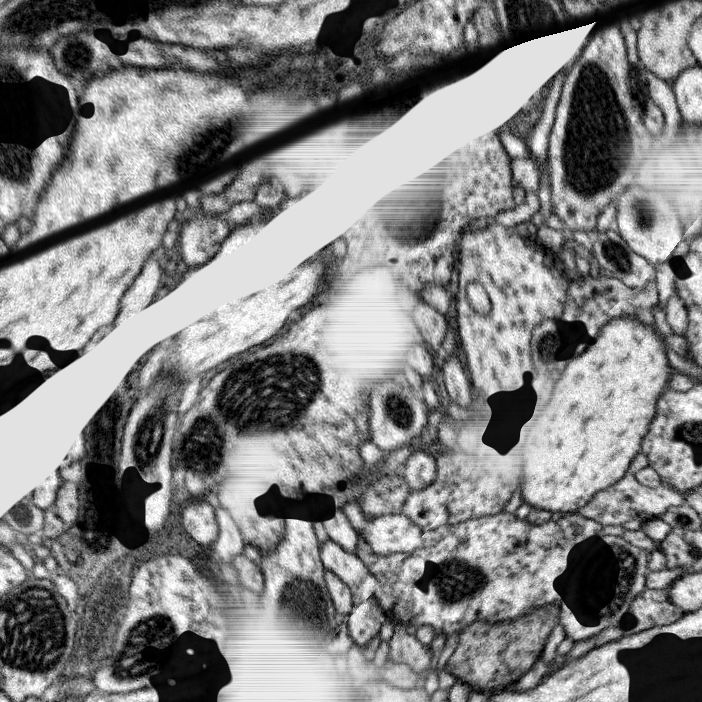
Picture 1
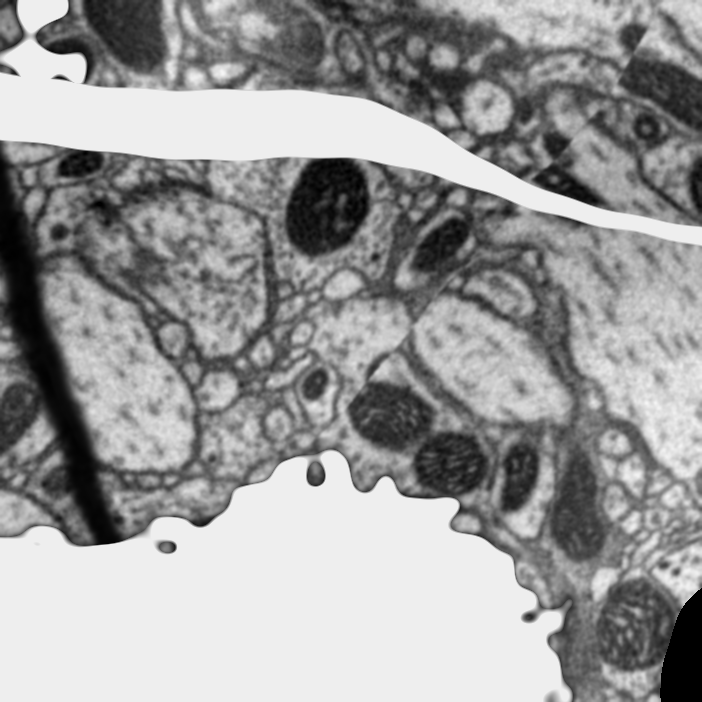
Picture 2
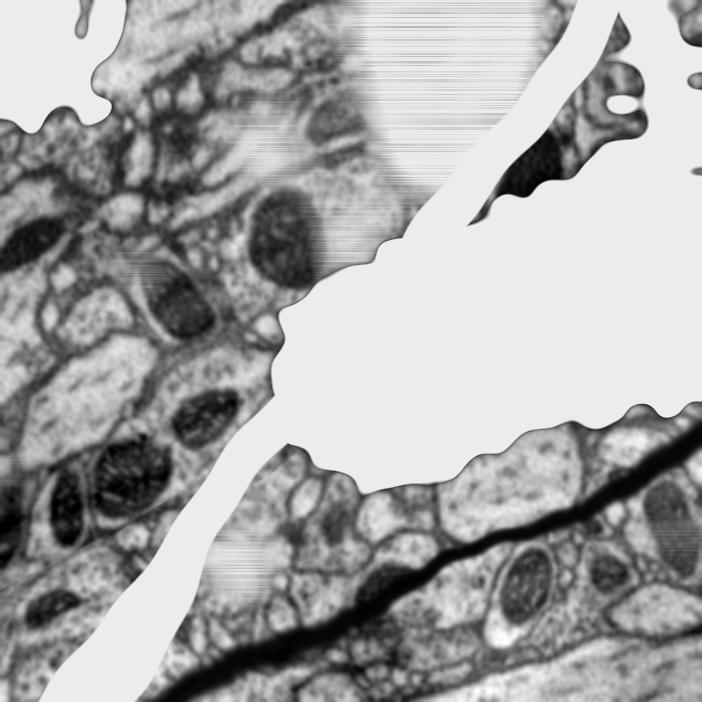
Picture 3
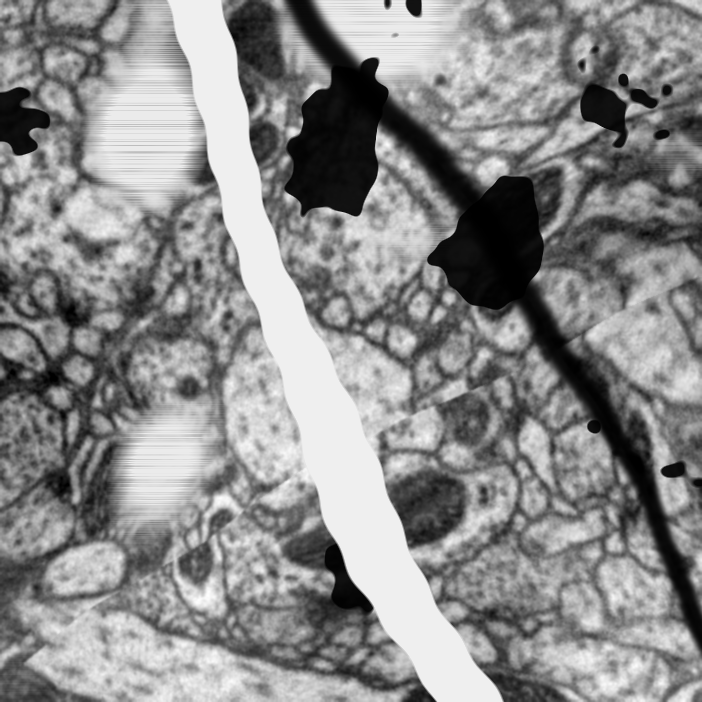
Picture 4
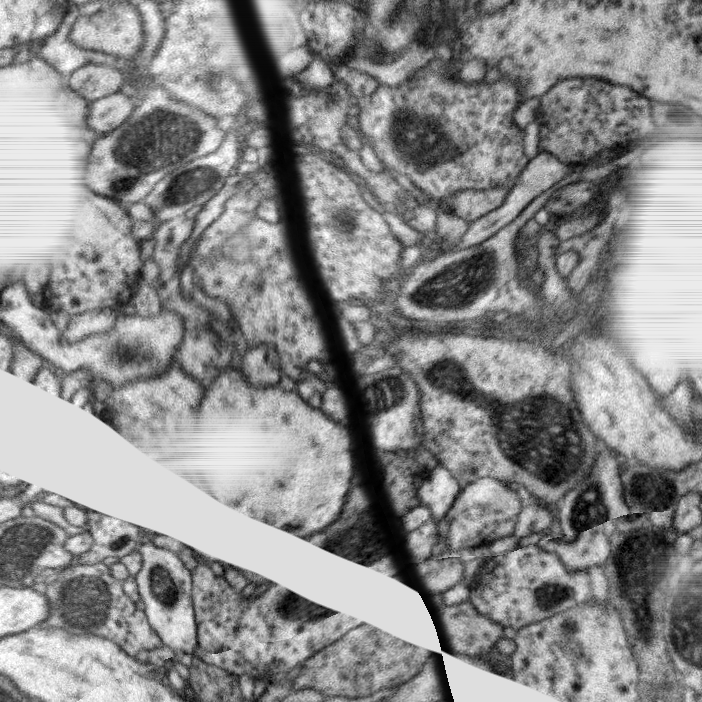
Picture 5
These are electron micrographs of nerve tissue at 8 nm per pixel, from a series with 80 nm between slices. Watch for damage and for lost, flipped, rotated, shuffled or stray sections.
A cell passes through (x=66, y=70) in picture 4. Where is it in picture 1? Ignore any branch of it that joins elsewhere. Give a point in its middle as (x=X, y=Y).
(x=693, y=93)

